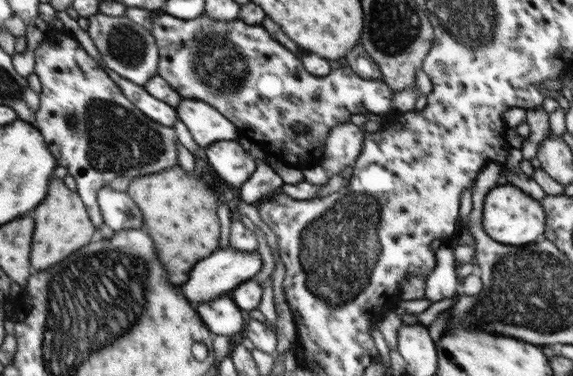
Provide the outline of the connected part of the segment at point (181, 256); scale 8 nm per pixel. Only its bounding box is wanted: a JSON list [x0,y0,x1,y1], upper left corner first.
[125,165,220,283]

